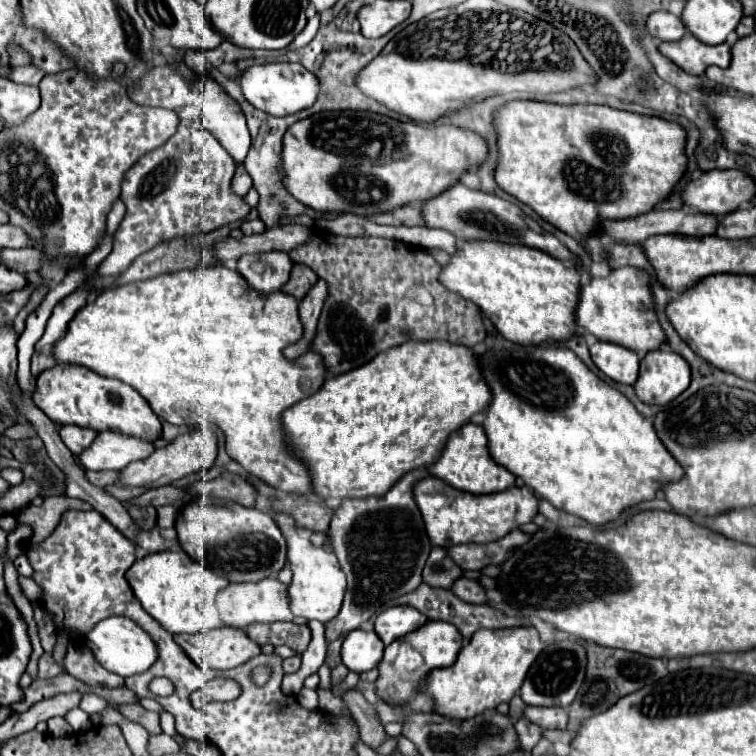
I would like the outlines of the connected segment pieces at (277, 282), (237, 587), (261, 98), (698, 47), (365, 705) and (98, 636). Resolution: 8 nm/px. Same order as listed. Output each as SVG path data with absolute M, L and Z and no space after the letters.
M262 252L244 254L238 260L238 272L248 280L248 284L266 294L280 290L290 278L294 262L290 262L288 252Z
M260 580L250 584L230 584L216 596L216 608L224 626L232 628L246 628L254 622L296 622L294 614L290 612L290 598L288 598L288 584L280 580Z
M274 62L274 64L252 66L246 72L242 72L240 80L242 80L240 86L242 86L246 100L252 106L256 106L258 110L264 110L272 116L288 116L288 114L296 114L300 110L306 110L316 102L318 92L320 92L318 78L300 64Z
M686 34L676 42L660 42L658 50L662 52L662 56L680 66L684 72L694 76L702 76L710 64L716 64L720 68L726 68L730 64L728 42L718 46L708 46L696 40L692 34Z
M346 690L342 694L342 702L348 706L352 718L356 720L362 742L368 744L372 750L378 750L380 744L388 738L388 734L384 732L384 726L380 722L378 712L374 710L374 706L370 702L366 702L366 698L362 696L360 690Z
M110 616L110 618L100 620L86 634L86 646L92 650L92 654L100 666L104 666L108 672L114 672L124 678L144 672L158 658L150 636L146 632L142 632L142 628L138 628L138 624L126 616Z

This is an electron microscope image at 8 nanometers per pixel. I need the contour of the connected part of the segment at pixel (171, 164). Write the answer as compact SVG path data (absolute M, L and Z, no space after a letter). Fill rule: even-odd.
M170 66L152 68L128 90L130 100L136 104L174 110L180 124L166 144L150 150L124 174L120 200L126 204L126 214L114 232L112 252L96 270L100 276L122 274L136 256L152 250L160 242L170 242L178 236L208 234L220 226L244 220L250 214L244 198L230 188L236 172L234 158L200 124L202 92L204 84L200 80L186 82Z

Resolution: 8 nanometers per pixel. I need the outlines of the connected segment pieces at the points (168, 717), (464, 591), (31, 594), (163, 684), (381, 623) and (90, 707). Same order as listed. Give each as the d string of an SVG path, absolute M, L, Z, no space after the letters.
M163 711L160 714L160 725L161 725L162 731L165 734L171 737L175 737L177 735L174 717L169 712Z
M458 578L452 586L454 594L470 604L484 604L488 600L486 596L486 590L478 584L478 580L472 580L472 578Z
M19 575L18 583L24 595L30 599L30 601L39 601L41 599L42 590L32 578Z
M166 678L153 679L149 688L157 696L169 696L174 692L173 684Z
M392 606L378 614L376 618L376 634L384 644L394 642L396 638L402 638L404 634L412 632L414 628L420 628L426 624L428 618L422 616L416 608L410 606Z
M86 694L82 700L80 700L80 706L84 712L98 712L102 708L106 708L106 700L102 700L100 696L94 696L94 694Z

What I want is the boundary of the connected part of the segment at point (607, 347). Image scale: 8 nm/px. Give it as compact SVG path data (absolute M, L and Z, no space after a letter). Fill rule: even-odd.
M596 342L590 346L592 362L608 378L620 384L634 384L638 378L638 356L636 352L622 348L618 344Z

